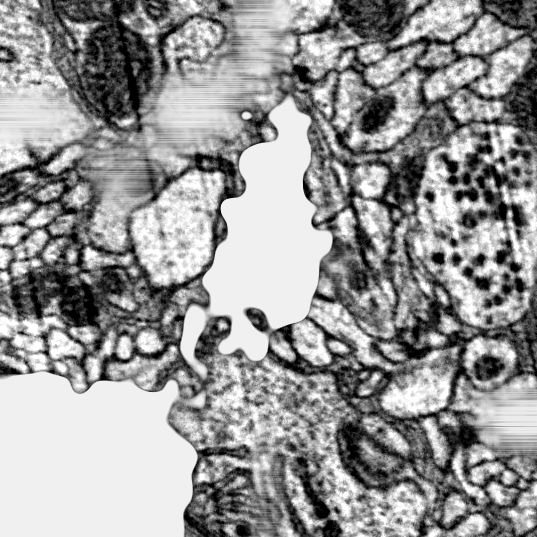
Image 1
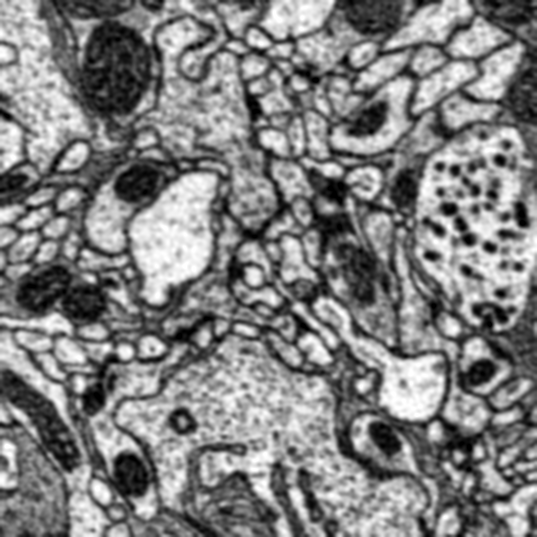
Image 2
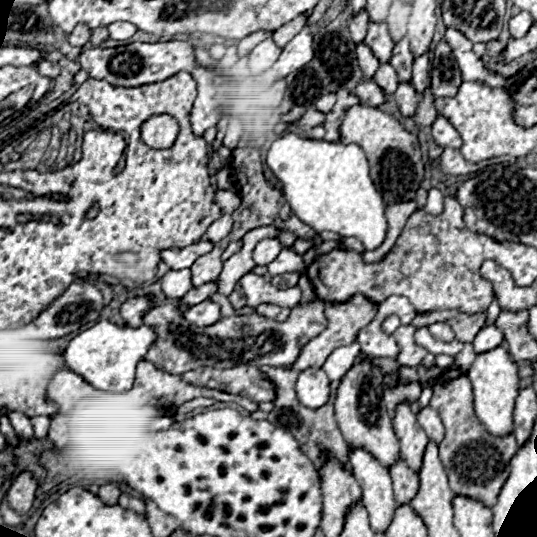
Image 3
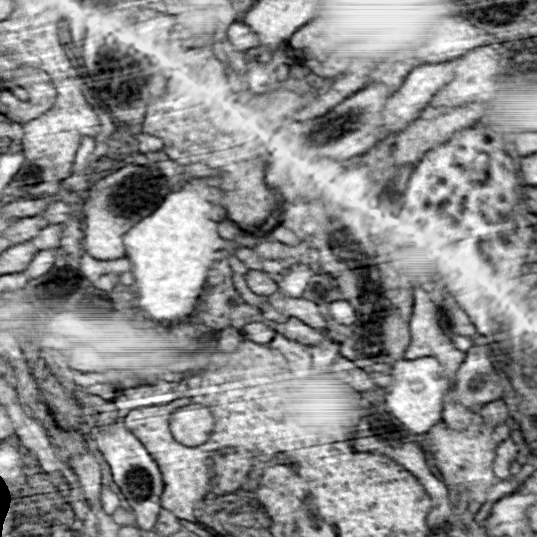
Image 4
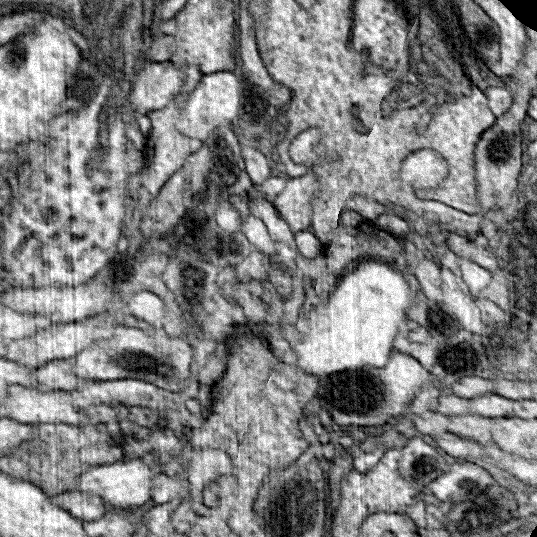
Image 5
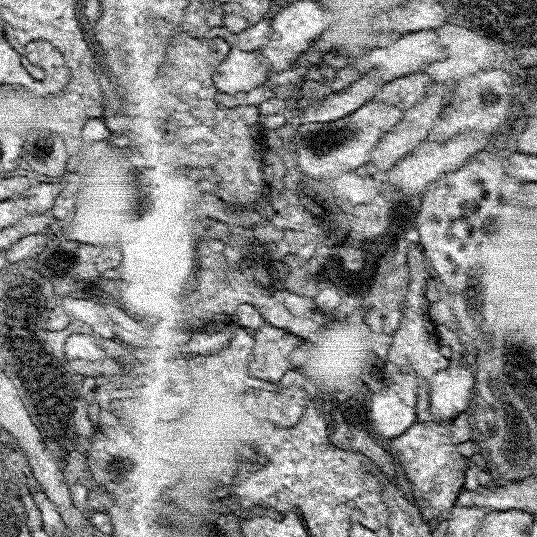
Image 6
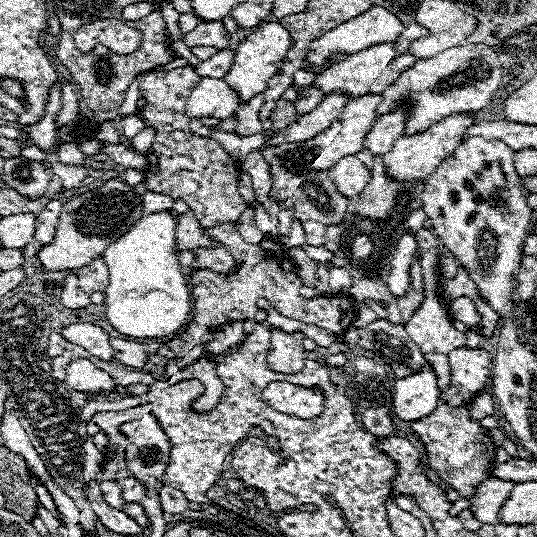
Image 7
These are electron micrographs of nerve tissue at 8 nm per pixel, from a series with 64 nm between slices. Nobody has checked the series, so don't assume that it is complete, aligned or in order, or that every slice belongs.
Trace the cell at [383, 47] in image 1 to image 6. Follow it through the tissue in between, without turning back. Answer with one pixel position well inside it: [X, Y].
[346, 77]

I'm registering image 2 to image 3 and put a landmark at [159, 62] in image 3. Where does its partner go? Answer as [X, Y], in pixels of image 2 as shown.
[117, 447]

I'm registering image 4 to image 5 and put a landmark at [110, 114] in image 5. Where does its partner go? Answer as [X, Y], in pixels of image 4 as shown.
[498, 333]

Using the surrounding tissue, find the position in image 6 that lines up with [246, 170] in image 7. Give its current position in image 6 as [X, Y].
[266, 146]

